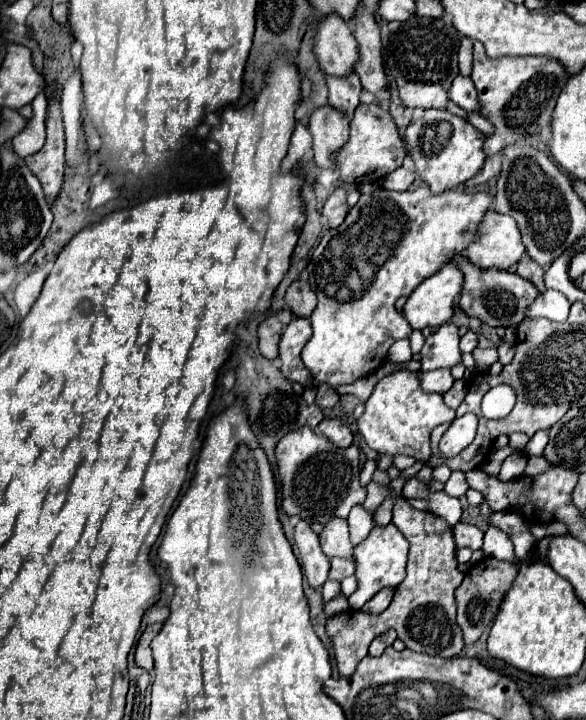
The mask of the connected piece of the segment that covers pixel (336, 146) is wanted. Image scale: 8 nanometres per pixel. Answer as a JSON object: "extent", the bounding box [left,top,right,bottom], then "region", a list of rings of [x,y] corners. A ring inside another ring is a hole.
{"extent":[308,106,348,168],"region":[[[332,106],[316,108],[310,116],[308,130],[312,134],[314,160],[318,168],[336,168],[334,154],[348,142],[348,120]]]}

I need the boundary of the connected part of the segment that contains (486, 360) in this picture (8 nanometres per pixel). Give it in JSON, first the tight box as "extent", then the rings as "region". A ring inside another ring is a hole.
{"extent":[472,346,498,368],"region":[[[490,346],[488,350],[476,348],[472,354],[474,354],[474,358],[476,358],[476,368],[478,368],[478,366],[490,366],[490,364],[498,362],[498,350],[496,350],[496,346]]]}

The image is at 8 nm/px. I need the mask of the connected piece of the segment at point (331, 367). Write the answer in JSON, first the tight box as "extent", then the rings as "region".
{"extent":[302,184,492,404],"region":[[[426,184],[406,192],[390,192],[378,188],[372,194],[362,194],[358,204],[350,208],[346,220],[336,228],[328,230],[312,254],[312,266],[308,266],[308,280],[318,296],[318,306],[310,316],[314,334],[302,350],[302,360],[314,376],[314,388],[304,390],[302,398],[306,404],[314,404],[316,386],[328,382],[332,388],[340,384],[350,384],[358,378],[372,374],[386,362],[386,352],[398,338],[408,338],[412,328],[396,312],[394,302],[400,296],[410,296],[414,288],[434,272],[438,272],[448,258],[464,252],[470,242],[476,240],[478,224],[482,222],[488,206],[492,202],[490,194],[476,192],[464,194],[448,190],[442,194],[432,194]]]}

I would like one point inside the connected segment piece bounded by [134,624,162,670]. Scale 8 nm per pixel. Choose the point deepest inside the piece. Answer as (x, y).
(143, 655)

